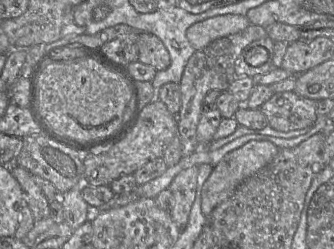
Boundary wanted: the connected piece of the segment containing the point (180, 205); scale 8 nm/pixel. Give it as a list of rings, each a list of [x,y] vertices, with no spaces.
[[[192,166],[179,172],[169,186],[174,197],[174,207],[170,214],[174,223],[184,229],[189,221],[196,198],[199,166]]]

